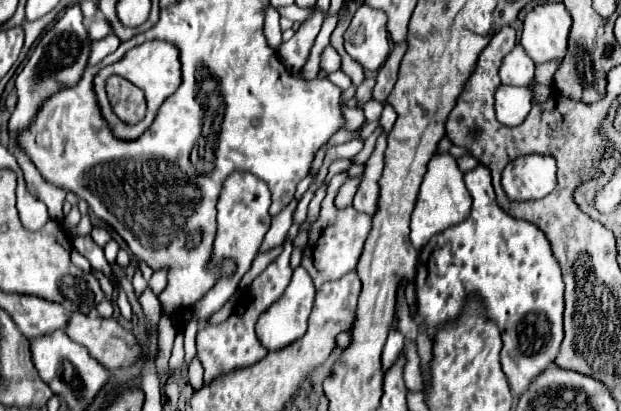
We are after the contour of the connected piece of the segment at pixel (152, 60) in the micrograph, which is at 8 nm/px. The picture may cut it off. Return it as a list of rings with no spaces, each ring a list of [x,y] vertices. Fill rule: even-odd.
[[[151,40],[151,42],[145,42],[145,44],[137,46],[137,48],[131,48],[131,50],[127,52],[127,56],[121,58],[121,62],[115,62],[115,64],[111,64],[111,66],[101,68],[101,70],[97,72],[97,76],[95,76],[95,80],[93,80],[93,90],[95,90],[95,96],[97,96],[97,106],[99,106],[99,110],[101,110],[101,116],[105,116],[105,120],[107,120],[109,130],[113,132],[113,136],[119,138],[119,140],[137,140],[137,138],[151,126],[151,122],[155,120],[155,116],[157,116],[161,104],[165,102],[167,96],[171,96],[171,94],[179,88],[179,84],[181,84],[179,50],[177,50],[173,44],[169,44],[169,42]],[[113,74],[127,78],[129,82],[133,82],[135,86],[139,86],[139,88],[145,92],[145,98],[147,98],[147,114],[145,114],[145,118],[143,118],[139,124],[135,124],[135,126],[123,124],[123,122],[113,114],[113,110],[111,110],[111,106],[109,106],[107,94],[105,94],[105,80],[107,80],[109,76],[113,76]]]

